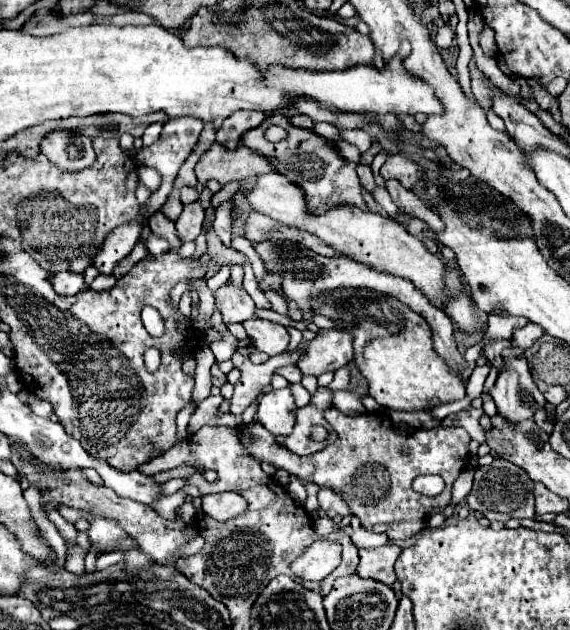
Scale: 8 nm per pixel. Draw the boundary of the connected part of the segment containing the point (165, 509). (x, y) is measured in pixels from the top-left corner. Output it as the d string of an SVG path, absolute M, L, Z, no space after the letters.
M178 491L178 493L174 493L174 495L170 495L170 497L158 497L158 501L154 503L154 509L160 513L160 515L164 515L166 519L170 519L170 515L176 511L176 507L180 507L184 501L186 501L186 493L184 491Z

